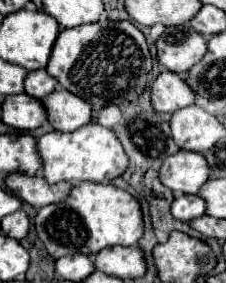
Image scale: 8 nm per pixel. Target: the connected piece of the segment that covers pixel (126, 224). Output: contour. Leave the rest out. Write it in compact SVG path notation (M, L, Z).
M82 181L74 185L66 201L42 207L34 219L34 225L52 259L60 259L70 253L94 257L104 247L138 243L144 235L144 219L138 199L112 183L100 185Z

